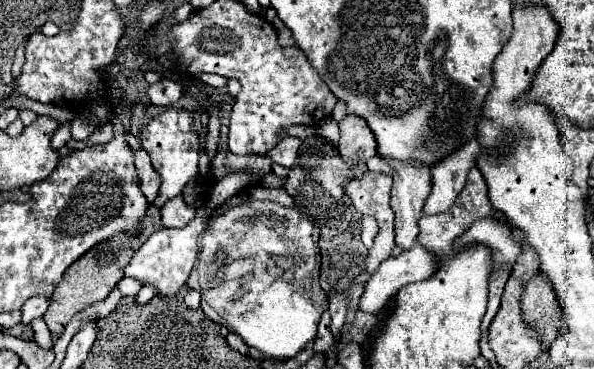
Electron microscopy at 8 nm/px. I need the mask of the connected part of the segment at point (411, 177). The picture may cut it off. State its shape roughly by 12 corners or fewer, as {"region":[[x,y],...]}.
{"region":[[383,161],[369,171],[393,177],[395,245],[411,249],[431,191],[429,167]]}

